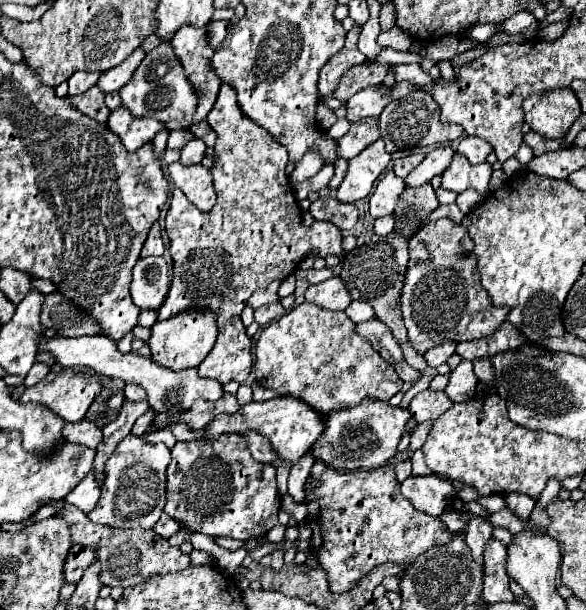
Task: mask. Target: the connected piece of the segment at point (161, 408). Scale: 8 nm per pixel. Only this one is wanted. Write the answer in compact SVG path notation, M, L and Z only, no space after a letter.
M43 333L37 339L37 349L41 353L51 353L55 361L63 367L91 367L97 375L105 377L117 377L123 379L125 383L137 383L147 391L149 405L157 413L183 413L191 409L191 405L199 399L205 401L215 401L219 399L225 391L219 381L213 379L203 379L197 375L197 369L181 369L181 371L171 371L167 367L161 367L153 363L151 359L139 357L135 353L123 355L117 349L117 343L105 335L83 335L83 337L51 337L47 339Z

